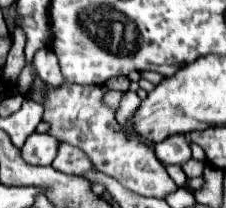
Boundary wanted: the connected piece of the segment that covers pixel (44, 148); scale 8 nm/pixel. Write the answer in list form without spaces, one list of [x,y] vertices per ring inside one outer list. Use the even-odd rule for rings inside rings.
[[[34,133],[22,147],[22,157],[30,165],[50,165],[56,157],[60,141],[48,133]]]

